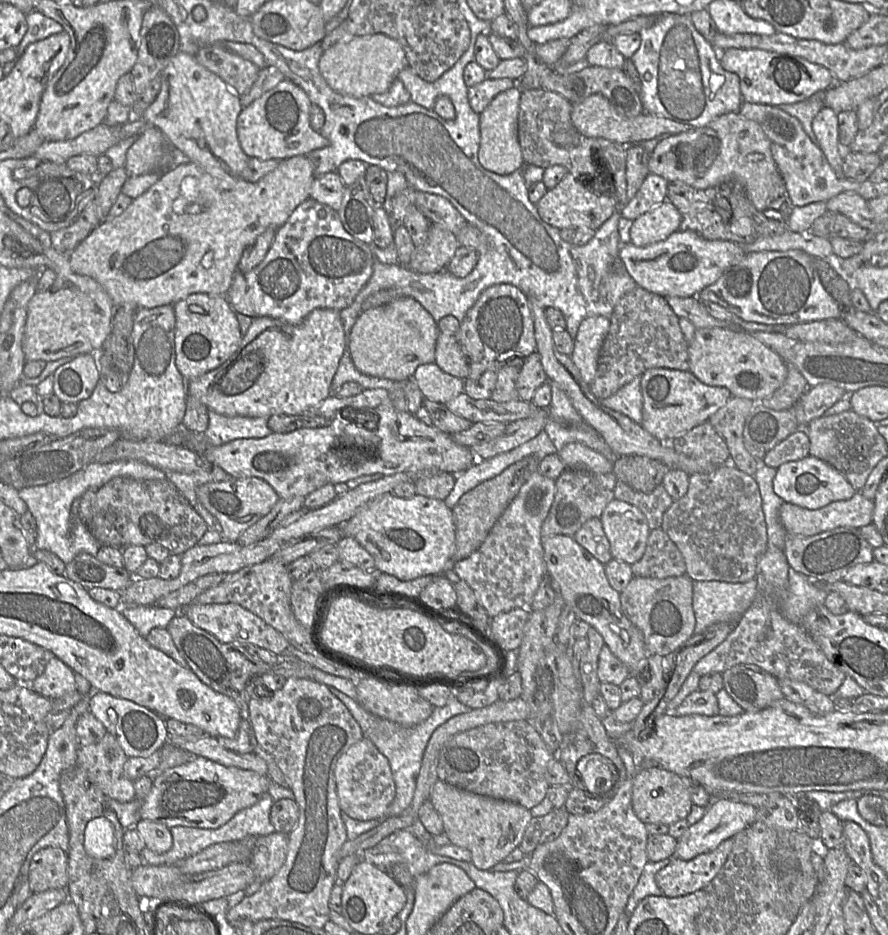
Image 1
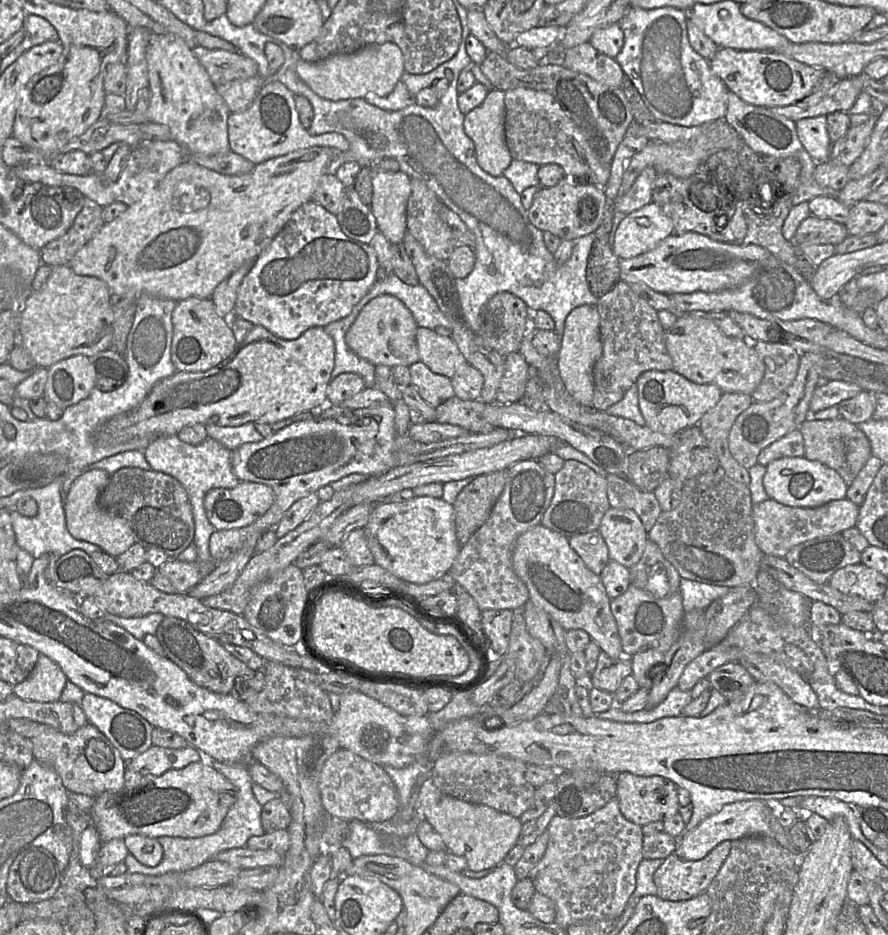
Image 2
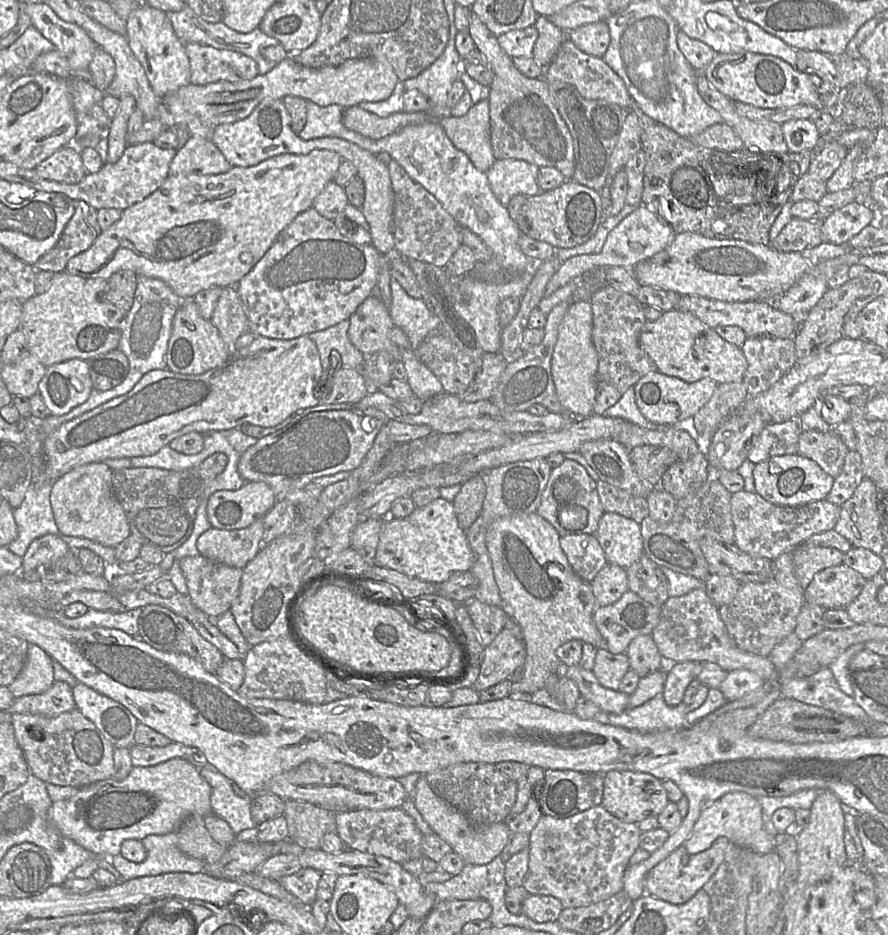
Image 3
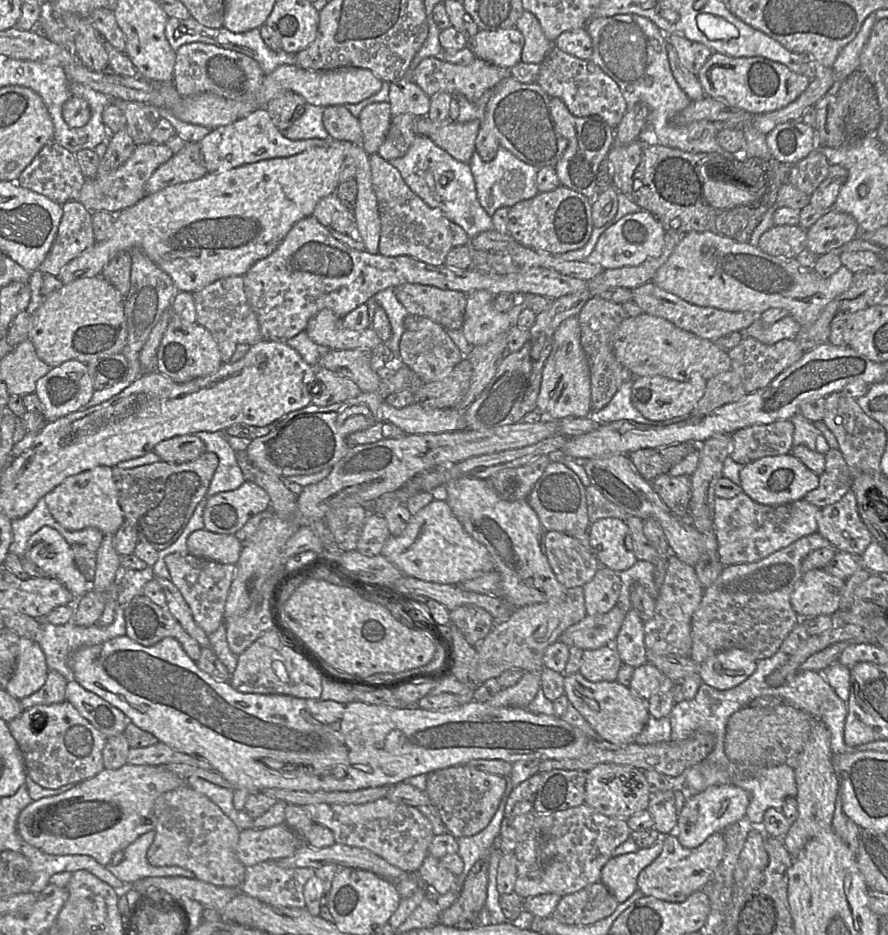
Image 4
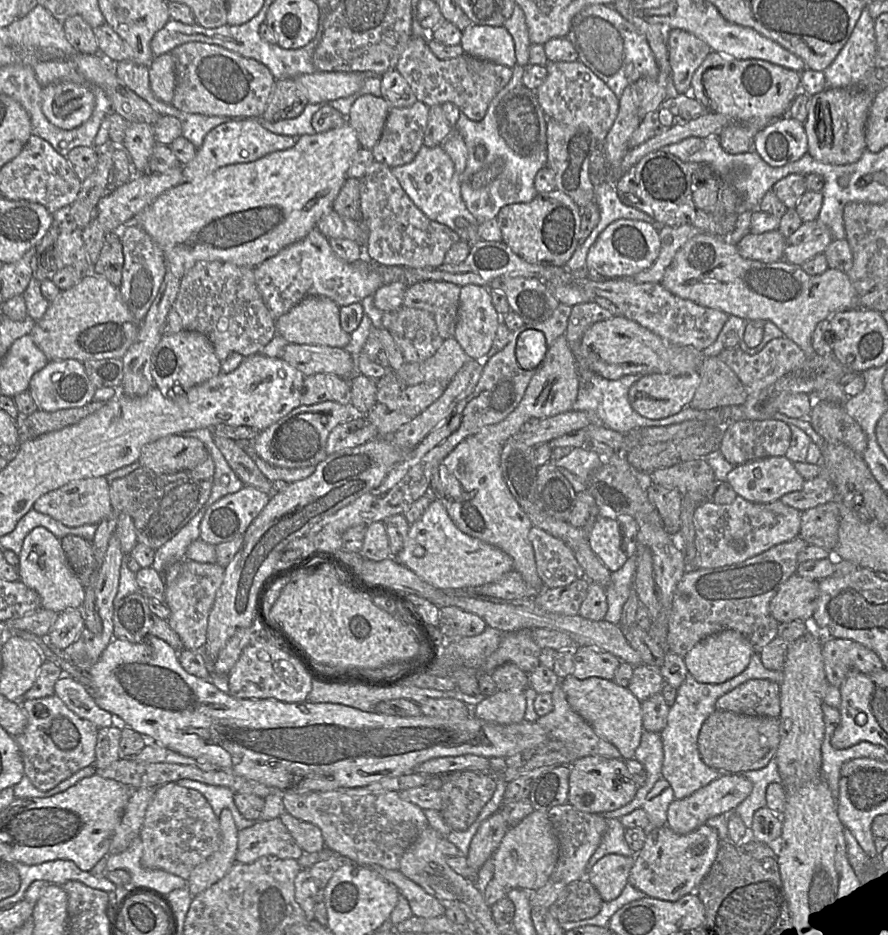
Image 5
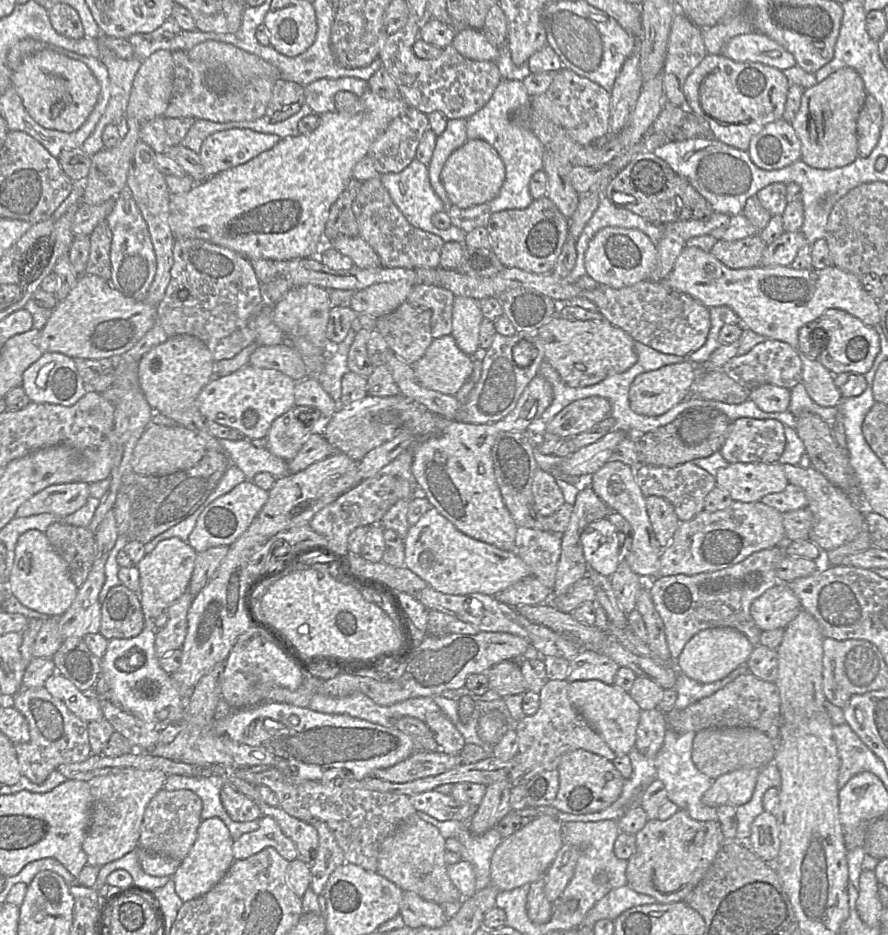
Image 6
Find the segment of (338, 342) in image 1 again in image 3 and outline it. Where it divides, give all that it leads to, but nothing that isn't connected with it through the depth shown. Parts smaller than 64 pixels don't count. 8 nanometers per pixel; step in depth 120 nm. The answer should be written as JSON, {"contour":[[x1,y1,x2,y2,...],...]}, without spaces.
{"contour":[[307,335,294,339,275,339,264,336,256,336,253,342,240,349,235,349,221,366,208,370,200,375,179,374,169,369,156,369,146,373,128,393,115,397,100,406,85,412,84,414,62,424,52,432,43,443,44,450,44,478,55,481,70,470,93,462,103,462,111,458,131,458,136,456,147,456,156,453,165,445,168,445,173,439,190,432,208,433,214,431,223,431,238,428,242,424,253,424,262,427,273,427,282,423,291,417,300,409,313,407,320,404,320,400,314,395,316,388,323,374,323,368,319,351,315,342]]}

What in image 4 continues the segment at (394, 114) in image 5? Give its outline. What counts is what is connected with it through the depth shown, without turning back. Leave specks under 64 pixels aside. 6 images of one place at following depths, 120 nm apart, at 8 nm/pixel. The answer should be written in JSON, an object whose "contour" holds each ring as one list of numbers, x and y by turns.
{"contour":[[412,114,393,116,377,154,387,161,402,157,417,136,414,130,415,121,416,117]]}

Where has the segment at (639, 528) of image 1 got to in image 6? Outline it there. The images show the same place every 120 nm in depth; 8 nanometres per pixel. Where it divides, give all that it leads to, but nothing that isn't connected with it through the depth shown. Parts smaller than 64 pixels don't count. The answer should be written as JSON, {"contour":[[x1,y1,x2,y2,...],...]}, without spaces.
{"contour":[[607,518,590,523,581,534,583,554,588,567,610,577,621,557,618,529]]}

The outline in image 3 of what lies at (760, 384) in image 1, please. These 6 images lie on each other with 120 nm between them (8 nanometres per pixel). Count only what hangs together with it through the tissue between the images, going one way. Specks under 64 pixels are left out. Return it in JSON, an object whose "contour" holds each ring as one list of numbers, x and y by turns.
{"contour":[[663,312,656,321,647,321,639,334,639,344,655,363,657,371,693,383,709,378,717,384,742,382,747,361,740,347,721,338,712,328,689,312]]}

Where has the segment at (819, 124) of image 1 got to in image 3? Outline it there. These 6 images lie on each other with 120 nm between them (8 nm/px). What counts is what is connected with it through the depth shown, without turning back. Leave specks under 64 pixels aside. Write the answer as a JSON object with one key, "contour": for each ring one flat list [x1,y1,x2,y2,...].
{"contour":[[810,119,789,120,781,124,781,129,790,153,814,150,820,137]]}

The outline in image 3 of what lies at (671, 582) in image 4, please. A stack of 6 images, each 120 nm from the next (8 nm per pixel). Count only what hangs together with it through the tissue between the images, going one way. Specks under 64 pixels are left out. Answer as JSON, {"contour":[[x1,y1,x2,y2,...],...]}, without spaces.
{"contour":[[703,588,669,597,661,606,659,622,651,637,665,660,665,667,670,663,699,661,716,663,727,672,738,669,753,671,764,680,777,675,778,670,767,656,746,652,736,645,720,618,718,607]]}

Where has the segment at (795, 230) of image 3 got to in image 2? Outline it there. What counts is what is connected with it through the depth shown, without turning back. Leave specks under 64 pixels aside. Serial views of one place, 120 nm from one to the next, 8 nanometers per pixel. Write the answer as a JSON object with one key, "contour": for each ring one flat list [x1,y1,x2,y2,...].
{"contour":[[810,215,800,223,790,241,797,246,803,244,837,245,848,236,845,225]]}

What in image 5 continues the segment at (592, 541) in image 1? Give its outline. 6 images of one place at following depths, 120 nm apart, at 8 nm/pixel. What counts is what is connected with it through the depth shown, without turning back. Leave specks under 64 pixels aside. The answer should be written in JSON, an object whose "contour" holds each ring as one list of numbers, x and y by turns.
{"contour":[[533,526,529,540,544,588,563,587,584,576,573,550,559,538]]}

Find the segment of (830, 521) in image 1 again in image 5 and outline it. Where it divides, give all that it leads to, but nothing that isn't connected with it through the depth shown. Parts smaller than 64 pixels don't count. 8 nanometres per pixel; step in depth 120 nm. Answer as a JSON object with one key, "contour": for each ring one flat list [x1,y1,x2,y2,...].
{"contour":[[737,496,730,504,702,502,694,512,695,556,688,569,717,568,742,563,770,548,799,537,802,512,774,501,754,503]]}

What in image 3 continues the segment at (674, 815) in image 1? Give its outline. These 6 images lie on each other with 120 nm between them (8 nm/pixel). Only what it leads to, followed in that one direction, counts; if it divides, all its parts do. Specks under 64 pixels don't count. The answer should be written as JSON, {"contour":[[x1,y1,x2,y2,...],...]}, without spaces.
{"contour":[[619,770,604,773,601,805,623,822,638,823,648,817,657,817,669,802,662,780,649,773]]}

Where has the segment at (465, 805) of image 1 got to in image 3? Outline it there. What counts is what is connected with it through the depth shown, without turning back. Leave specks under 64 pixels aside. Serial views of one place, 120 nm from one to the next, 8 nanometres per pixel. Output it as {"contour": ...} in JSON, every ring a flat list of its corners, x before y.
{"contour":[[421,776,416,783,412,801,431,829,447,842,452,851,457,853,465,863,473,865,488,864,500,855,508,842,511,831,505,821,487,826,474,825,464,814,437,796,430,788,425,776]]}

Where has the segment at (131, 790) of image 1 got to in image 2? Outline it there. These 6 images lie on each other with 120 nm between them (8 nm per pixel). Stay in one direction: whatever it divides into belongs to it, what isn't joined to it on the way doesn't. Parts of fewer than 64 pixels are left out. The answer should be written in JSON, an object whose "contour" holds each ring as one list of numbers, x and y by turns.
{"contour":[[90,722,73,734,62,733,41,723,30,740,34,760,55,770,68,792,96,797,104,792,119,792,125,788,124,774,128,762,110,740]]}

